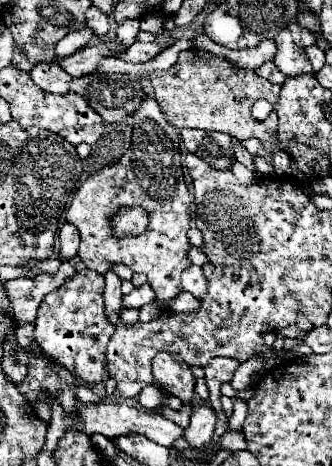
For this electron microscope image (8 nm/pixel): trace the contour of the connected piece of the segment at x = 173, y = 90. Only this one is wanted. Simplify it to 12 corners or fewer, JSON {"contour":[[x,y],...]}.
{"contour":[[187,49],[155,71],[155,99],[173,127],[255,137],[267,153],[277,113],[251,115],[281,85]]}

